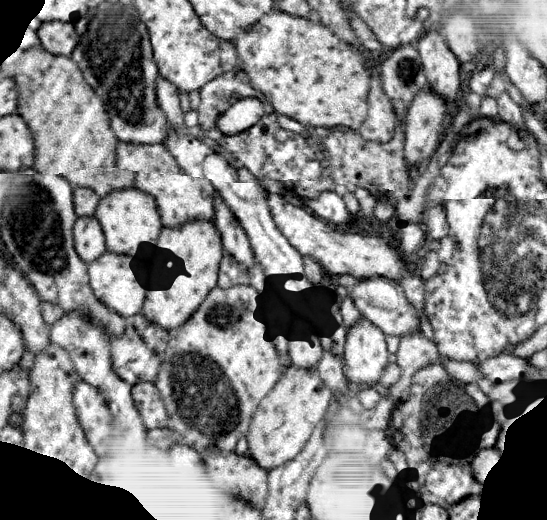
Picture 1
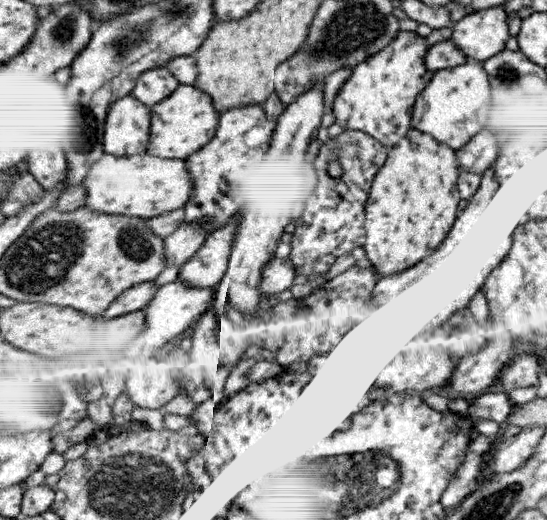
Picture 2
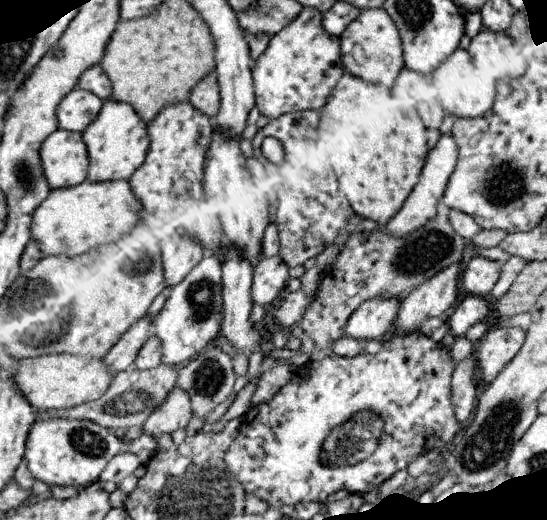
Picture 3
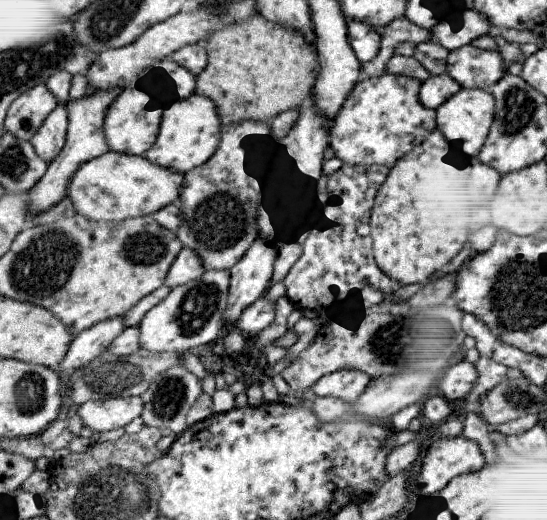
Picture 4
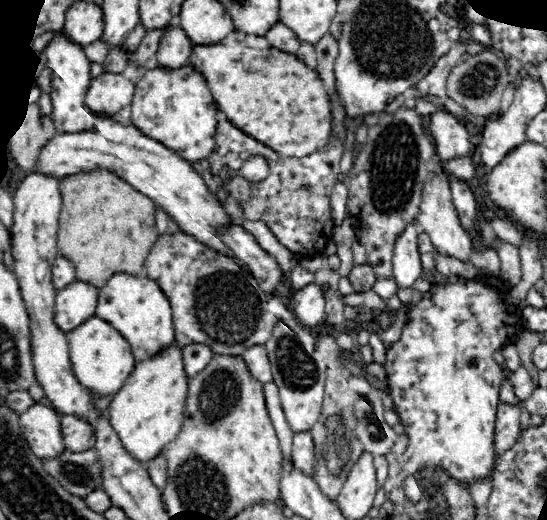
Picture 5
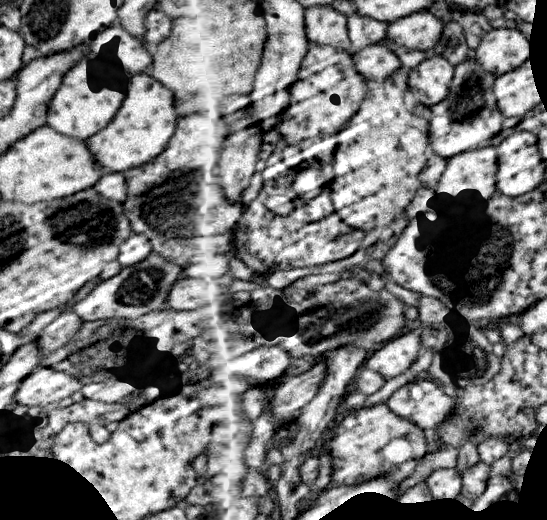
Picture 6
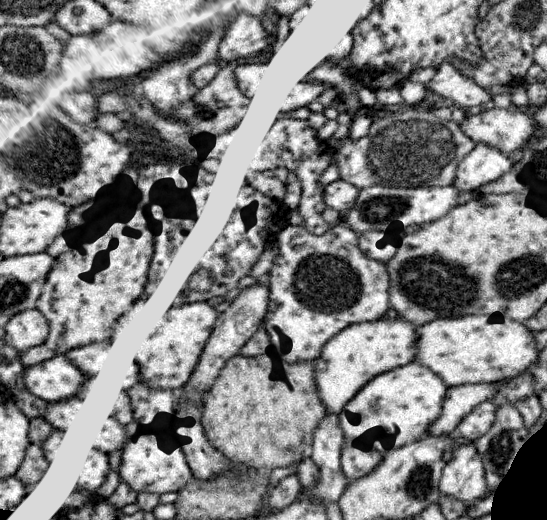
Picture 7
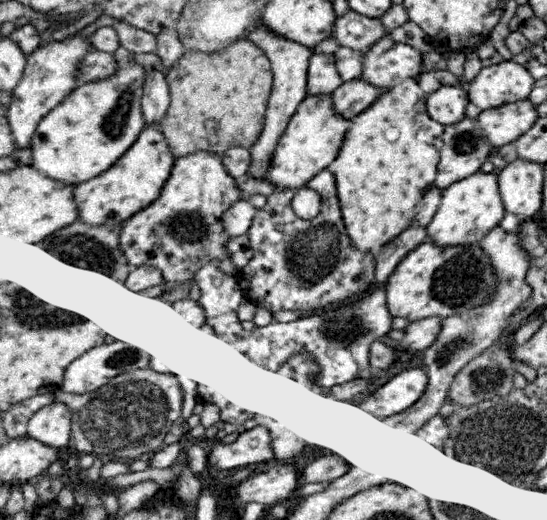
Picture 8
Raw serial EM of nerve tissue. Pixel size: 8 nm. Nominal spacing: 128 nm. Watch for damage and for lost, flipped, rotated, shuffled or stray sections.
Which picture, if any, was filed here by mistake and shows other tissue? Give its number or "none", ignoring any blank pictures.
none

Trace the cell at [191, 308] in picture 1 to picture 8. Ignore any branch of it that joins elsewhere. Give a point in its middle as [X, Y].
[10, 211]

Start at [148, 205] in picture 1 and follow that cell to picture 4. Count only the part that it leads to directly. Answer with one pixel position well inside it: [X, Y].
[192, 132]

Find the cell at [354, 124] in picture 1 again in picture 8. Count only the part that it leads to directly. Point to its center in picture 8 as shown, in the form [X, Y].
[390, 161]

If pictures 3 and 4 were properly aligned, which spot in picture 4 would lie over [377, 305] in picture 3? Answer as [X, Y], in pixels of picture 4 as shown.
[366, 370]

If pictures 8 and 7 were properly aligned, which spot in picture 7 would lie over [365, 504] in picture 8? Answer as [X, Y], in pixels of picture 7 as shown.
[154, 7]

